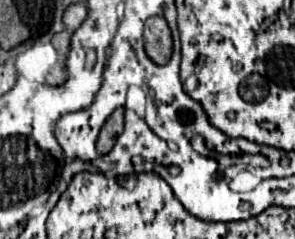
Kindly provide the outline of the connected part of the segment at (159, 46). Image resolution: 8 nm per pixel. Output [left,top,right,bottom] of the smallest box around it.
[144,16,172,64]

